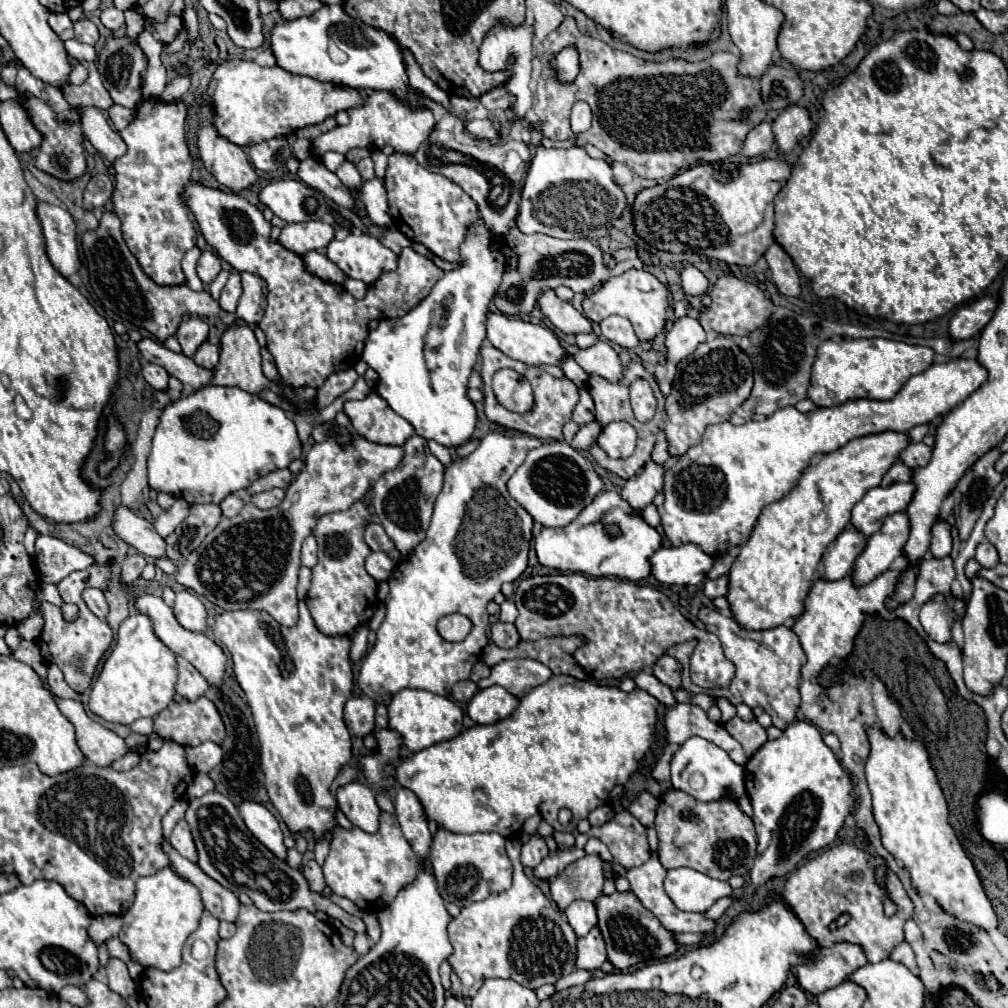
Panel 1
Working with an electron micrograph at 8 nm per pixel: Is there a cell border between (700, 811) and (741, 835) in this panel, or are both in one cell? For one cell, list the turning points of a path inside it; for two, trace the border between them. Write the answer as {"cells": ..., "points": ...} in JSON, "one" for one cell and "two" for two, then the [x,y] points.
{"cells":"one","points":[[721,830]]}

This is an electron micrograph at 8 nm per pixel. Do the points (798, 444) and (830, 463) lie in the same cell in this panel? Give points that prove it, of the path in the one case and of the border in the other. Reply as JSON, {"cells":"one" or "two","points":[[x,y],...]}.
{"cells":"two","points":[[819,457],[829,452],[835,452],[835,450],[842,448],[855,438],[888,431],[904,433]]}

